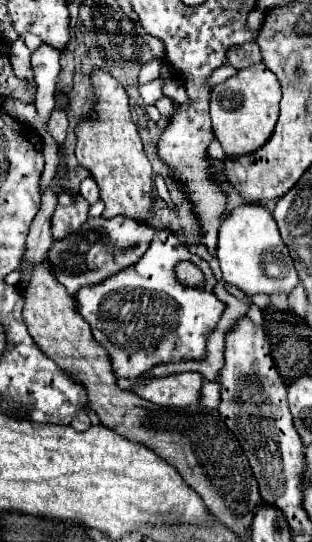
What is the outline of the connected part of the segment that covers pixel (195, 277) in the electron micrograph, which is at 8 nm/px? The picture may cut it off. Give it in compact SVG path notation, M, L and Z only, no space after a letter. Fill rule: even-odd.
M180 262L176 266L176 278L178 282L182 282L184 286L194 286L194 288L204 288L204 274L198 266L194 266L192 262Z

